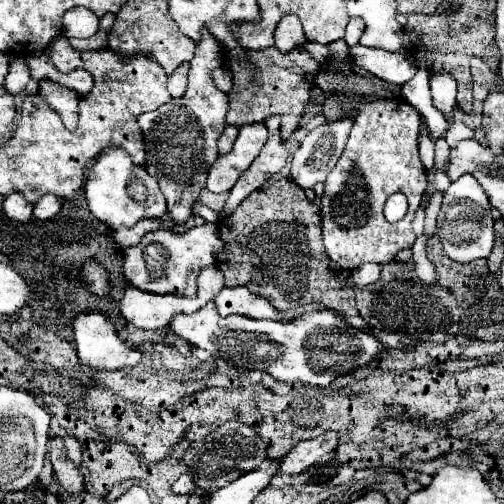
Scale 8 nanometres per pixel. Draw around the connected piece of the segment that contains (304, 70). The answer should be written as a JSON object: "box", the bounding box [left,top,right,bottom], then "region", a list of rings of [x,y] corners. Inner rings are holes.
{"box":[227,46,317,140],"region":[[[275,46],[265,50],[251,50],[247,54],[247,62],[239,56],[229,56],[229,66],[233,74],[233,88],[227,92],[229,96],[229,112],[227,124],[243,126],[255,120],[267,120],[271,114],[281,116],[281,136],[287,140],[291,132],[297,128],[303,110],[309,100],[309,88],[317,74],[317,62],[305,52],[303,46],[293,48],[291,52],[283,54]],[[253,68],[259,68],[259,80],[253,80]],[[289,72],[289,74],[287,74]]]}

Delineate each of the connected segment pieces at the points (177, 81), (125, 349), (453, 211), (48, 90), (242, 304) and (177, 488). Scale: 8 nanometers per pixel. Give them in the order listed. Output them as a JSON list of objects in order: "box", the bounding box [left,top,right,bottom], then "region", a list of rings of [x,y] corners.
[{"box":[167,64,189,98],"region":[[[181,64],[171,76],[169,76],[169,82],[167,82],[167,88],[169,88],[169,94],[173,98],[181,98],[185,94],[185,88],[187,88],[187,72],[189,72],[189,64]]]},{"box":[73,310,143,370],"region":[[[93,310],[93,312],[83,312],[83,314],[75,316],[73,318],[73,334],[75,334],[75,342],[77,342],[79,360],[97,370],[117,370],[123,366],[135,366],[143,360],[143,350],[123,342],[119,338],[119,334],[115,332],[113,322],[103,312]]]},{"box":[437,176,495,264],"region":[[[461,176],[457,182],[453,182],[443,196],[443,204],[437,216],[437,236],[445,254],[461,264],[487,258],[495,242],[493,226],[489,198],[479,188],[477,180],[473,176]]]},{"box":[39,80,79,130],"region":[[[41,80],[39,88],[41,88],[41,96],[47,100],[47,104],[59,112],[59,116],[63,118],[63,124],[69,130],[77,128],[77,104],[79,104],[77,92],[63,88],[59,84],[53,84],[51,80]]]},{"box":[215,286,289,322],"region":[[[245,286],[223,288],[215,296],[215,304],[217,304],[217,310],[219,310],[221,316],[239,314],[239,316],[253,318],[253,320],[277,320],[277,322],[283,320],[283,322],[289,322],[289,310],[281,312],[281,310],[273,308],[273,304],[267,298],[249,292],[249,288],[245,288]]]},{"box":[173,474,195,494],"region":[[[183,474],[179,476],[179,480],[173,484],[173,492],[175,494],[191,494],[195,490],[195,482],[189,474]]]}]

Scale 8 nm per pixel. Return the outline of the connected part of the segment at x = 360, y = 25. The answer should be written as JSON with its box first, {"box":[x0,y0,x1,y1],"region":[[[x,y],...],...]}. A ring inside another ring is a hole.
{"box":[345,18,365,46],"region":[[[351,18],[349,24],[347,24],[347,34],[345,34],[345,42],[349,46],[355,46],[363,34],[363,28],[365,28],[365,22],[361,18]]]}

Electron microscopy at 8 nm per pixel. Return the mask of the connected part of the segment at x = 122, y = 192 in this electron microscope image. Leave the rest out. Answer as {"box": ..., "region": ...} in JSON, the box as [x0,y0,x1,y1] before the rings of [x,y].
{"box":[85,146,167,228],"region":[[[107,146],[99,152],[87,174],[85,198],[91,214],[111,228],[133,226],[143,218],[161,218],[167,214],[165,196],[159,190],[157,178],[149,176],[143,166],[133,164],[131,156],[121,146]]]}

